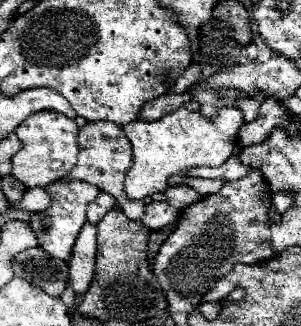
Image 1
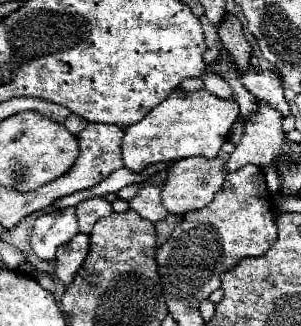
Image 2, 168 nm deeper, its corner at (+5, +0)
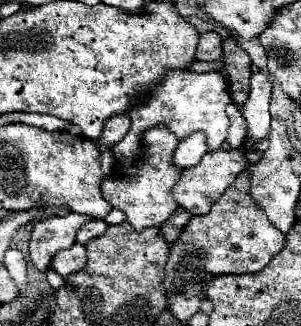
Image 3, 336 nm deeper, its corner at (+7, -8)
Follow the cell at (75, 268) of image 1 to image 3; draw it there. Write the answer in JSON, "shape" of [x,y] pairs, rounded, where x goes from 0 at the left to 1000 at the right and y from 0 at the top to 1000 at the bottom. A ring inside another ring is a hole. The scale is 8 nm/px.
{"shape":[[[243,748],[229,767],[209,767],[196,773],[176,804],[169,804],[169,822],[203,840],[209,853],[223,853],[229,840],[243,834],[262,834],[276,816],[282,816],[282,755],[269,748]]]}

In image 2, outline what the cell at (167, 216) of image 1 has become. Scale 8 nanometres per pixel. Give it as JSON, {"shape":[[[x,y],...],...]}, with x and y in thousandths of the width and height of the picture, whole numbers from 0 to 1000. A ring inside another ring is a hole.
{"shape":[[[475,571],[449,607],[429,620],[435,644],[449,644],[468,669],[495,675],[495,681],[528,681],[528,675],[548,675],[555,663],[555,644],[548,632],[535,626],[535,571]]]}

